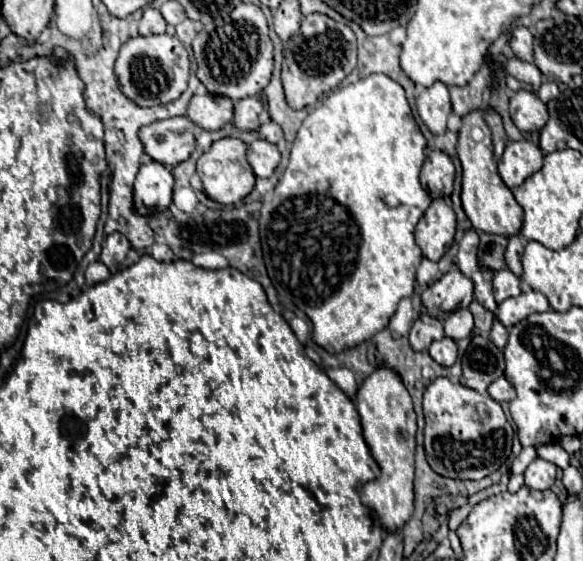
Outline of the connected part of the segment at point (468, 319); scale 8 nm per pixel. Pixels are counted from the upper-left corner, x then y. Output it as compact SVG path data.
M457 309L453 311L445 321L445 335L459 341L473 333L473 315L469 309Z

